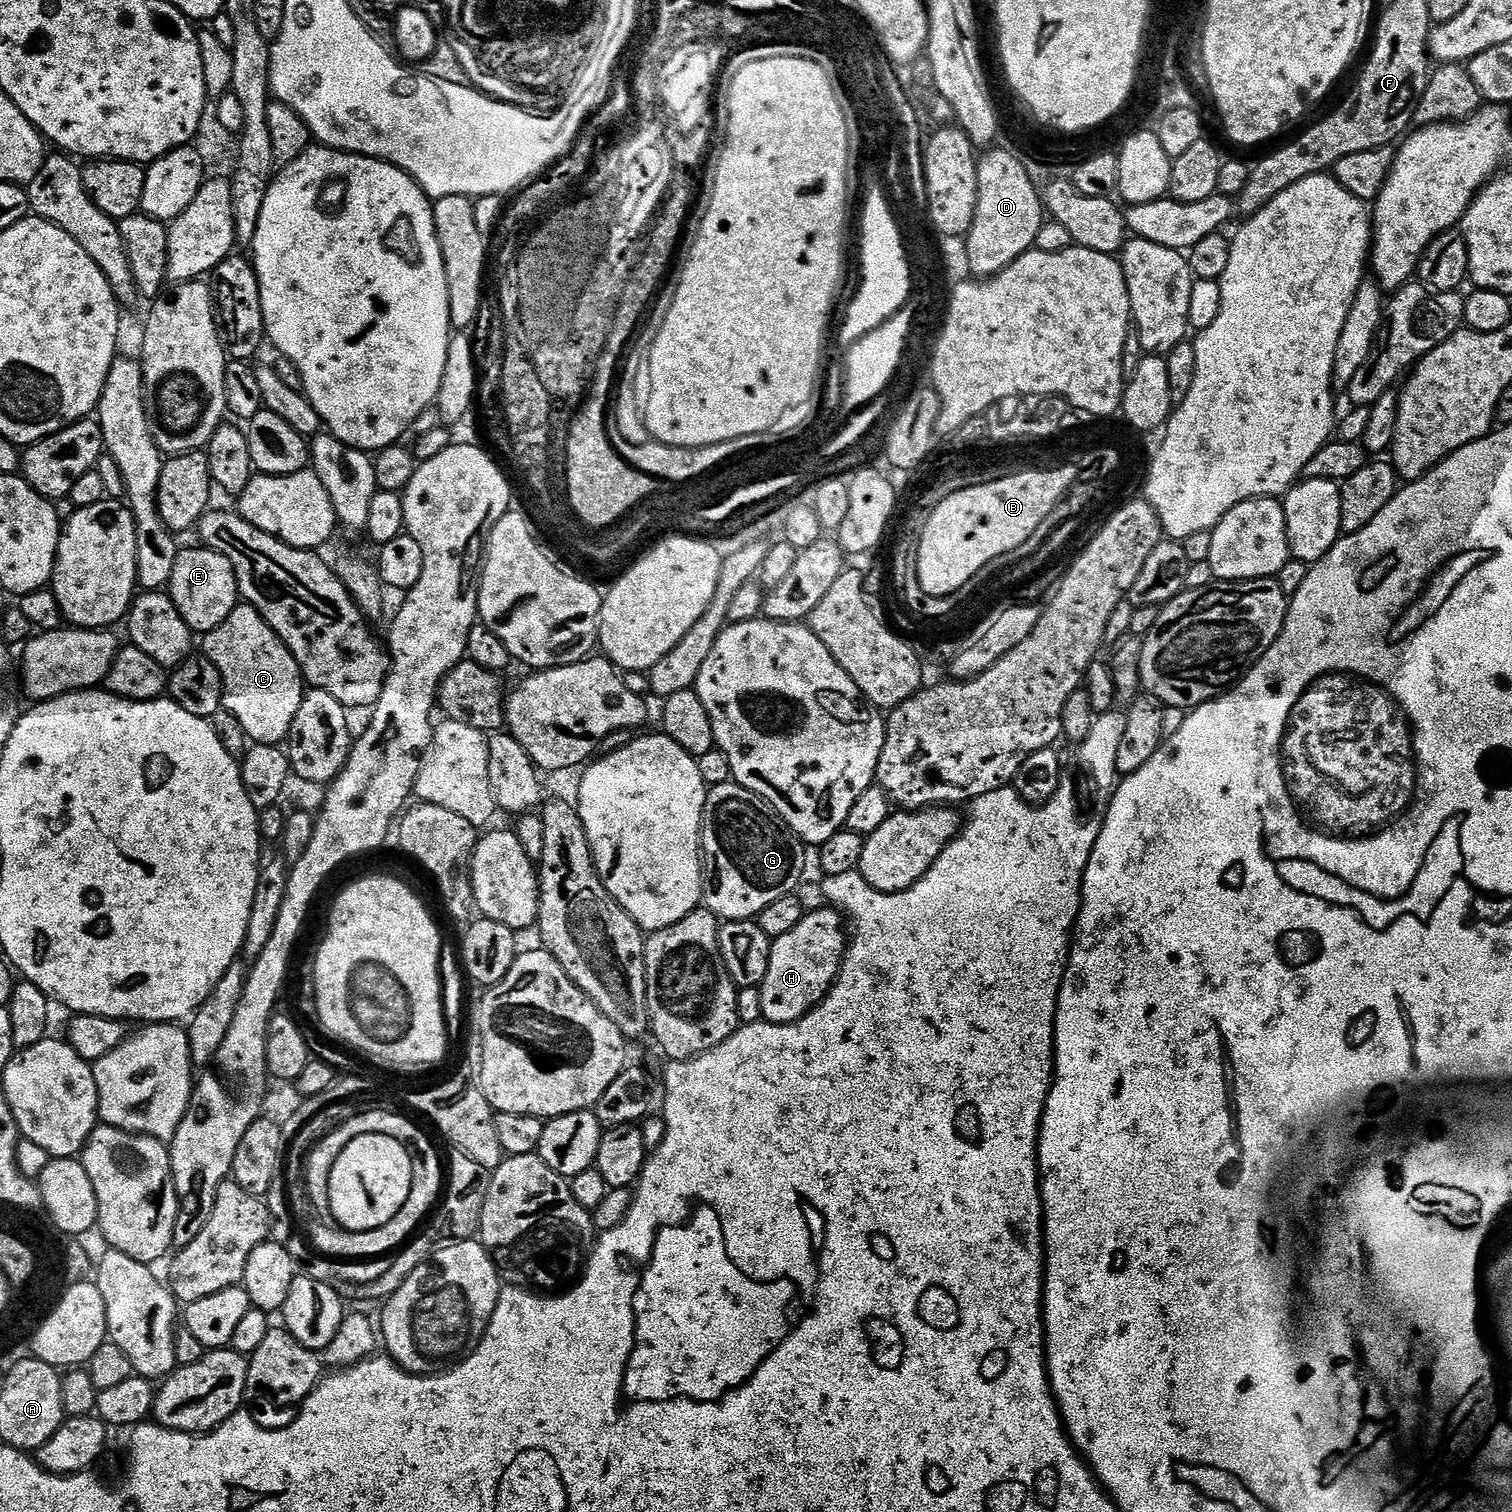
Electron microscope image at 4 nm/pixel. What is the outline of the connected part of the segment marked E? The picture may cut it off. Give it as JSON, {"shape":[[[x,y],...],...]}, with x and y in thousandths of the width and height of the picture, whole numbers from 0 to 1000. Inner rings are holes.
{"shape":[[[132,362],[124,362],[122,365],[122,363],[117,364],[115,377],[114,378],[114,382],[110,385],[110,388],[112,390],[115,401],[118,401],[118,406],[120,406],[120,409],[123,409],[123,414],[126,414],[128,419],[137,419],[143,416],[147,411],[149,411],[149,409],[156,403],[157,390],[155,374],[152,374],[152,369],[144,366],[141,362]]]}

